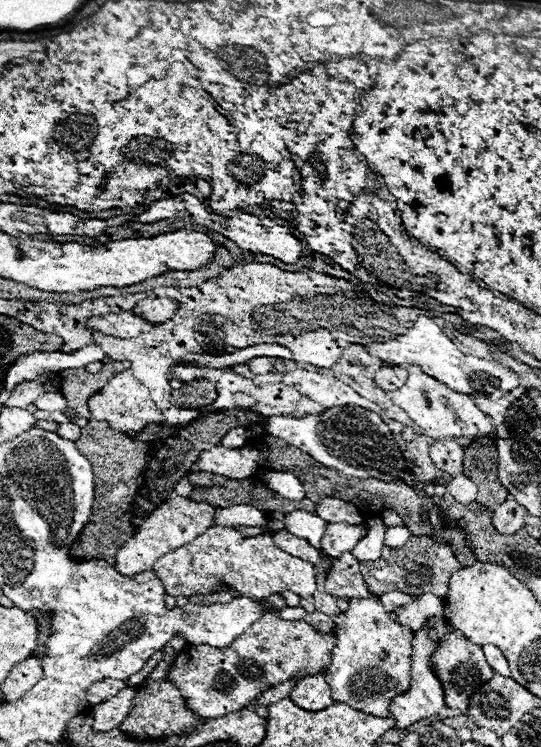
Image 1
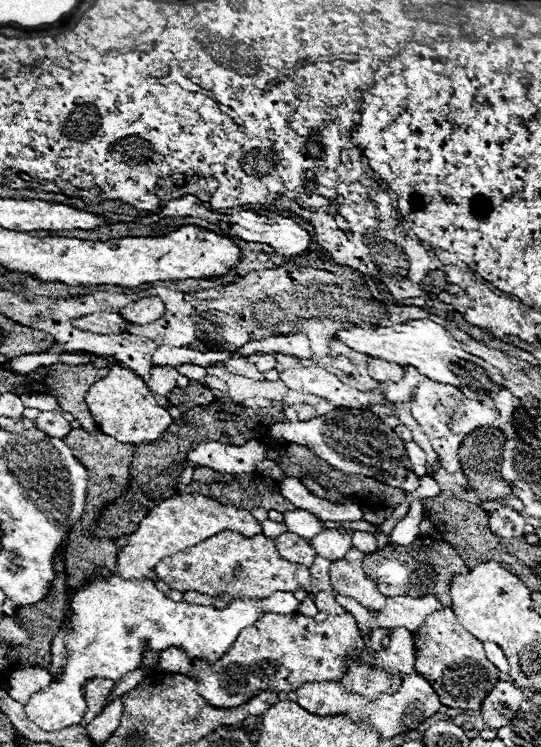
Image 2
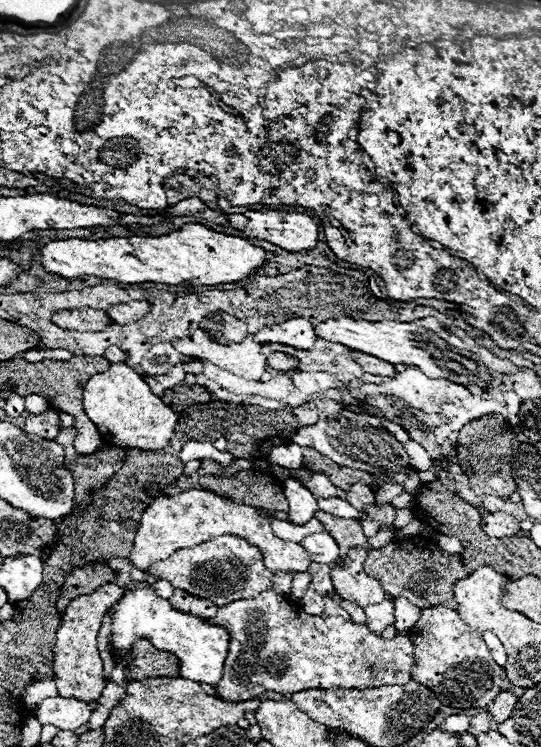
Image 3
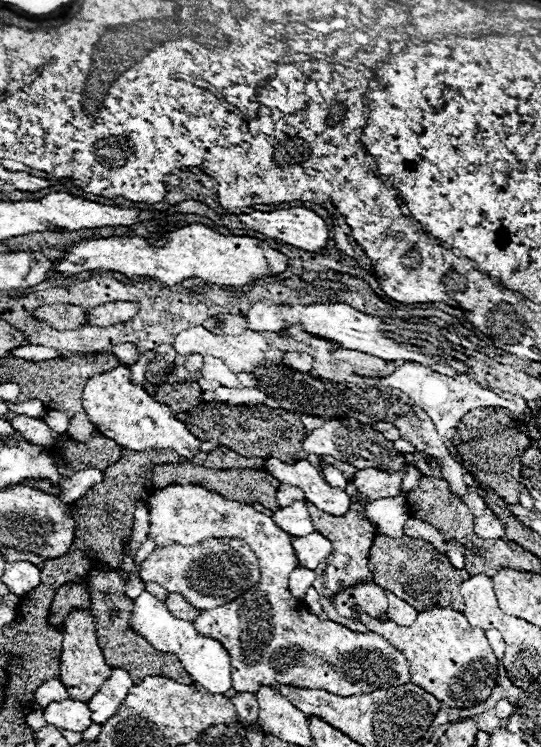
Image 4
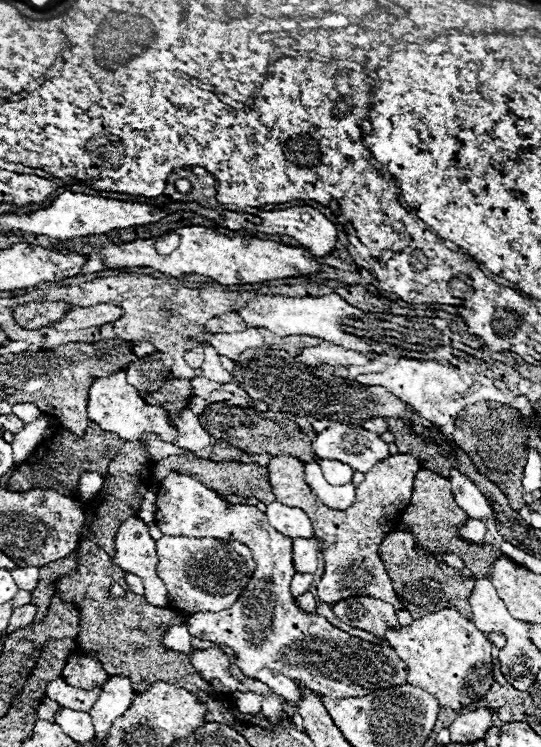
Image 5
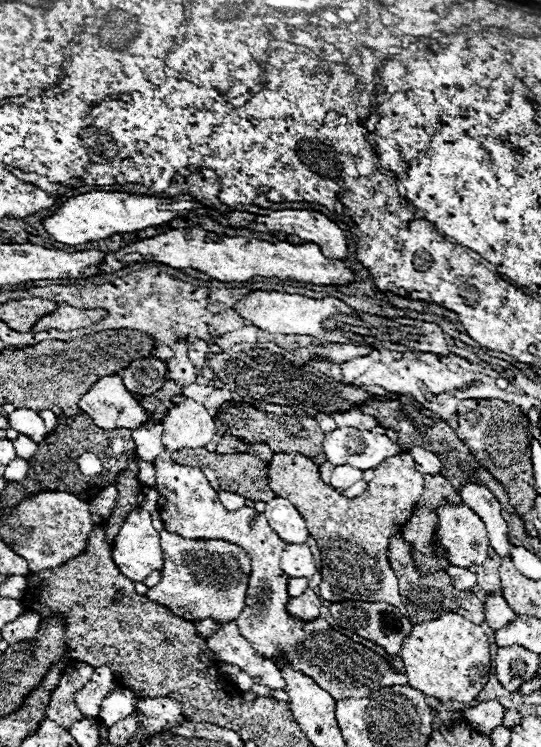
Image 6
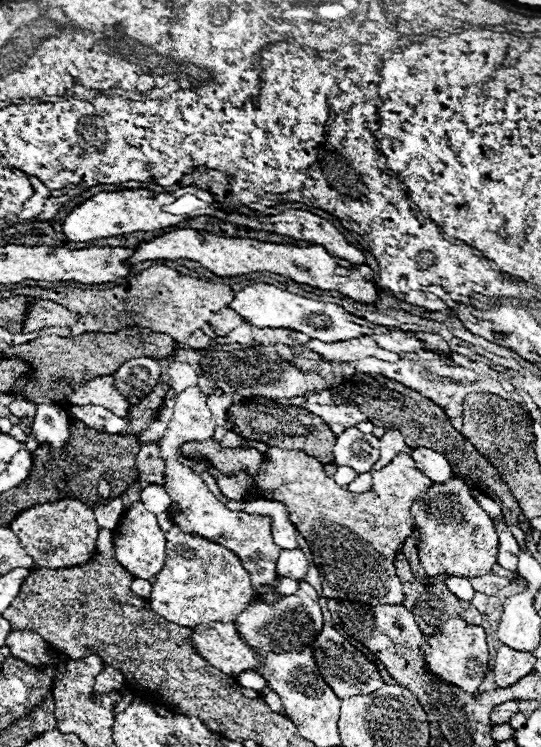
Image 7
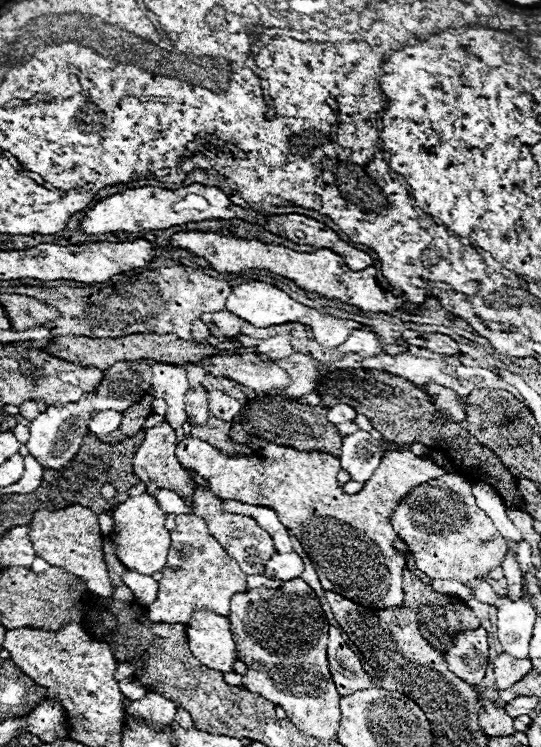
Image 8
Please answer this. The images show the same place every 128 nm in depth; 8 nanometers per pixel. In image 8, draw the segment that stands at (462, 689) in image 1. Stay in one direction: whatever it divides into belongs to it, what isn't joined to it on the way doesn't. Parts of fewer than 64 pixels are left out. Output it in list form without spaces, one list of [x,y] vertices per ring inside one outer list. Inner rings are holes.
[[[484,628],[454,634],[452,646],[442,654],[448,670],[460,680],[476,686],[482,682],[488,666],[488,634]]]

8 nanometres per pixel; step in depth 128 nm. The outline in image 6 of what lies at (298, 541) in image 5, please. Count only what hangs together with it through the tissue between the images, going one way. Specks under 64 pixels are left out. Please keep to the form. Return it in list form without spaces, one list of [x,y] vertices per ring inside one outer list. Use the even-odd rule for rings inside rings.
[[[288,544],[280,566],[290,578],[300,578],[300,576],[310,578],[318,570],[314,564],[312,552],[306,544]]]

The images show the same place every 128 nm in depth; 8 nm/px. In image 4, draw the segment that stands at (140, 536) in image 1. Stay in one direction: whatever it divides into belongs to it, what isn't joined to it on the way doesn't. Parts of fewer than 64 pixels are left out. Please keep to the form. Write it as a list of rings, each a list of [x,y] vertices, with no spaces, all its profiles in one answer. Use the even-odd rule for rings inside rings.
[[[196,484],[166,486],[162,490],[156,490],[150,498],[148,534],[154,538],[158,548],[170,546],[172,542],[182,546],[192,546],[206,538],[240,538],[246,544],[250,544],[252,552],[258,556],[260,572],[262,572],[260,582],[252,586],[248,592],[244,592],[242,596],[238,596],[236,600],[232,600],[230,604],[214,610],[204,610],[194,620],[194,626],[200,634],[216,638],[228,650],[230,664],[232,664],[232,688],[236,692],[256,694],[260,686],[274,686],[278,682],[296,688],[320,688],[336,696],[352,696],[352,694],[380,690],[384,686],[392,688],[410,682],[410,664],[406,656],[400,650],[396,650],[388,640],[384,640],[380,634],[354,632],[332,620],[320,620],[318,616],[312,616],[310,612],[306,612],[306,608],[302,608],[302,602],[288,592],[288,576],[292,570],[300,568],[292,542],[288,534],[282,528],[278,528],[270,516],[256,512],[250,504],[226,500],[220,494],[208,492],[206,488]]]

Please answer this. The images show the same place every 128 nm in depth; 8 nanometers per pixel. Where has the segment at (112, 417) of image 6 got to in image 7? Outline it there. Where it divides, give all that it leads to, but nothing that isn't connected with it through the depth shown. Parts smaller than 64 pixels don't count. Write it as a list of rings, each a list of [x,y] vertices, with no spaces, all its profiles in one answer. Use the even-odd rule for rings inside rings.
[[[96,376],[94,380],[80,386],[80,390],[74,390],[70,394],[70,404],[102,406],[120,418],[126,418],[130,412],[130,402],[118,394],[112,376]]]

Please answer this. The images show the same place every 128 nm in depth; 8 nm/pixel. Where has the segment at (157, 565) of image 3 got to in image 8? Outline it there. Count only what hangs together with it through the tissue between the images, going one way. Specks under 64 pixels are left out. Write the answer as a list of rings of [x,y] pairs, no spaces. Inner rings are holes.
[[[178,514],[176,516],[176,530],[170,532],[170,550],[168,550],[168,562],[162,570],[162,580],[158,580],[158,596],[148,606],[148,618],[152,622],[166,622],[166,624],[188,624],[192,618],[192,612],[196,610],[212,610],[216,614],[230,614],[230,598],[236,592],[248,590],[246,586],[246,574],[240,570],[234,558],[228,556],[228,552],[208,534],[204,520],[200,520],[194,514]]]

